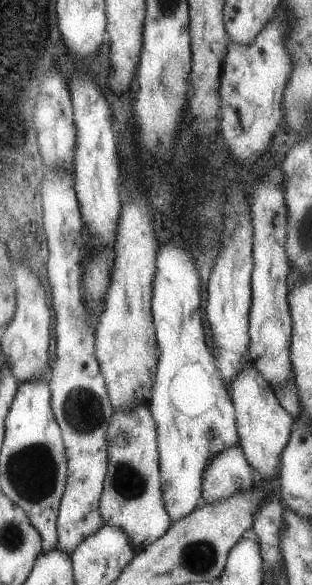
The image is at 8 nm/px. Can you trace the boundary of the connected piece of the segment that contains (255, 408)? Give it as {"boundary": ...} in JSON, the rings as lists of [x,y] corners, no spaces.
{"boundary":[[[248,362],[243,363],[231,379],[228,396],[234,407],[238,445],[253,469],[254,480],[269,484],[278,473],[280,453],[287,443],[294,419],[280,406],[274,391]]]}

